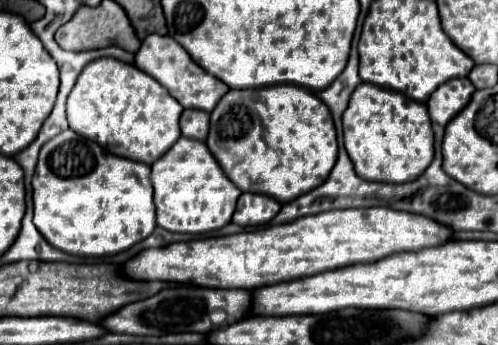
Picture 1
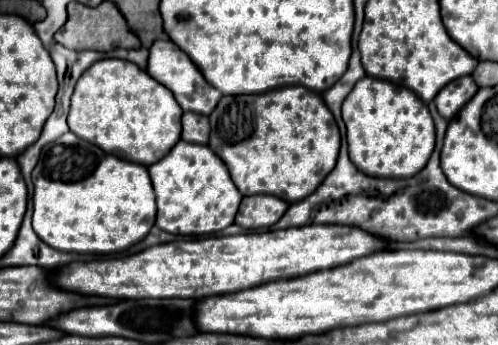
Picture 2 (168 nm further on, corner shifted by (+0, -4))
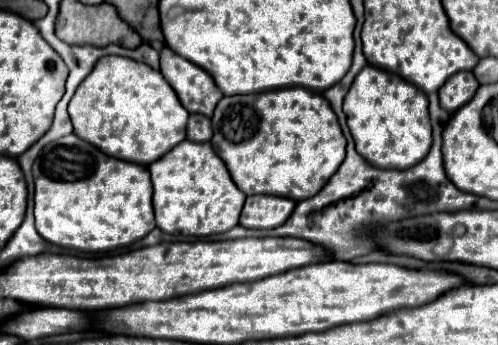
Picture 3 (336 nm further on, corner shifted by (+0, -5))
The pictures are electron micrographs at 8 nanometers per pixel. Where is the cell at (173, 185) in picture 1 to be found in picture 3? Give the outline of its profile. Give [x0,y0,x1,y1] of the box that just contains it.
[148,142,244,236]

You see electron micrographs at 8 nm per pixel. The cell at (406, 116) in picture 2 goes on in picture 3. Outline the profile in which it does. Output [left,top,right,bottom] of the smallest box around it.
[344,66,432,168]

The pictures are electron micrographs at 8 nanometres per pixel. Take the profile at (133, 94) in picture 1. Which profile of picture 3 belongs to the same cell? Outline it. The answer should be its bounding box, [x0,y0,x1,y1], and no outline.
[70,56,188,166]

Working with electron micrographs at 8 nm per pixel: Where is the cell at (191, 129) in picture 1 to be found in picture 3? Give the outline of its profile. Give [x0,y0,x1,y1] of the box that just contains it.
[186,114,212,142]

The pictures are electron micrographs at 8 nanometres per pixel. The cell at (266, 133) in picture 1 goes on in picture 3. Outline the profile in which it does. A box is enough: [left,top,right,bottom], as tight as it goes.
[210,88,346,200]

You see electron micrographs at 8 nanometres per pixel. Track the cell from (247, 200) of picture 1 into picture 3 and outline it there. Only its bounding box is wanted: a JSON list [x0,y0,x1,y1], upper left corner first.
[240,196,296,228]

